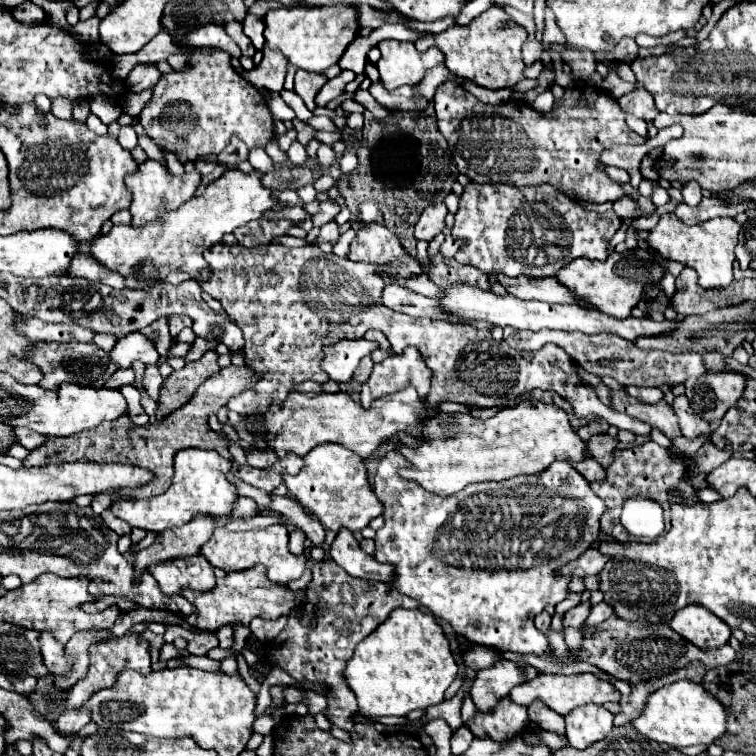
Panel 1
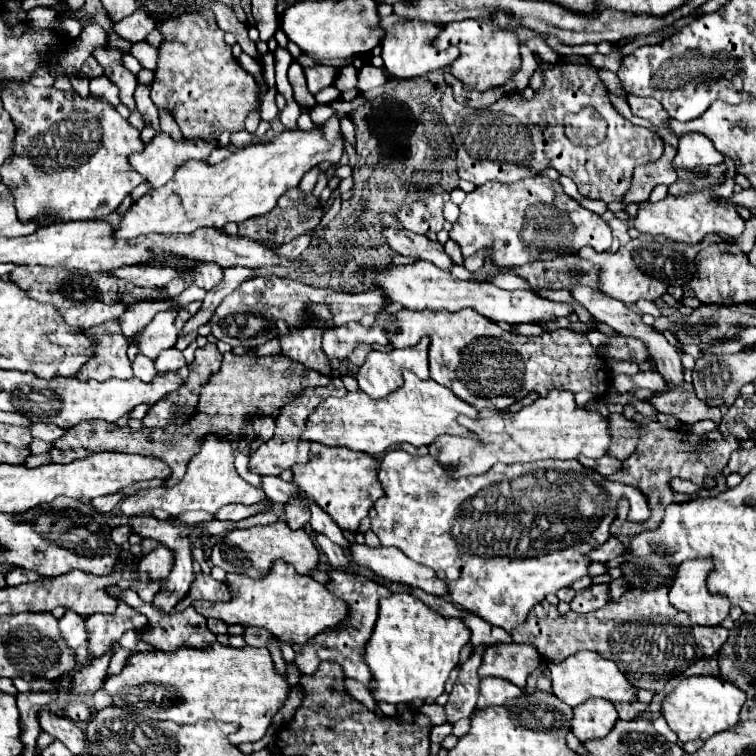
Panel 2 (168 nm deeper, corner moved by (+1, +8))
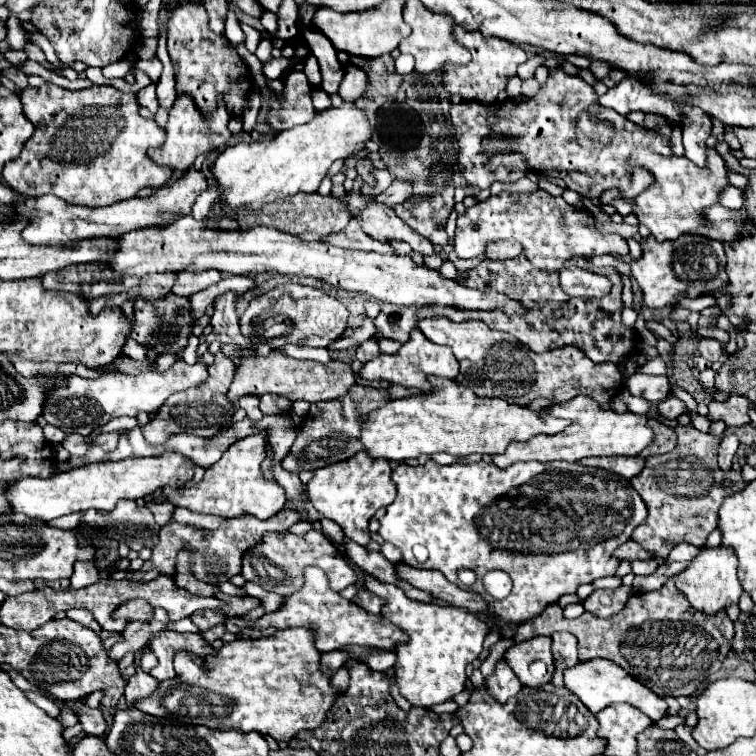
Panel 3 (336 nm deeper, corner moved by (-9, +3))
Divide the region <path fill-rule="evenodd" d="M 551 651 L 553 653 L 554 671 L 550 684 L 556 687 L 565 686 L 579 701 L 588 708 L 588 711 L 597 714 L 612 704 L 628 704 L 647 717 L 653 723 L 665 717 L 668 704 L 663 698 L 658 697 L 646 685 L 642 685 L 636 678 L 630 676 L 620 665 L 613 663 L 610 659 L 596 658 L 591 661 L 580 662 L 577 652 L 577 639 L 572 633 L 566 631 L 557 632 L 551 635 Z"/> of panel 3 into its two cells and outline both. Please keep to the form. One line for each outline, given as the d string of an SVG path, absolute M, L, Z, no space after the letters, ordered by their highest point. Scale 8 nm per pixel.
M566 631L551 635L551 651L553 653L554 671L550 684L556 687L565 686L565 668L580 663L577 652L577 639Z
M596 658L591 661L580 662L574 666L565 668L565 687L578 697L579 701L588 708L588 711L597 714L612 704L628 704L647 717L650 717L653 723L665 717L668 704L663 698L658 697L646 685L642 685L636 678L630 676L620 665L613 663L610 659Z

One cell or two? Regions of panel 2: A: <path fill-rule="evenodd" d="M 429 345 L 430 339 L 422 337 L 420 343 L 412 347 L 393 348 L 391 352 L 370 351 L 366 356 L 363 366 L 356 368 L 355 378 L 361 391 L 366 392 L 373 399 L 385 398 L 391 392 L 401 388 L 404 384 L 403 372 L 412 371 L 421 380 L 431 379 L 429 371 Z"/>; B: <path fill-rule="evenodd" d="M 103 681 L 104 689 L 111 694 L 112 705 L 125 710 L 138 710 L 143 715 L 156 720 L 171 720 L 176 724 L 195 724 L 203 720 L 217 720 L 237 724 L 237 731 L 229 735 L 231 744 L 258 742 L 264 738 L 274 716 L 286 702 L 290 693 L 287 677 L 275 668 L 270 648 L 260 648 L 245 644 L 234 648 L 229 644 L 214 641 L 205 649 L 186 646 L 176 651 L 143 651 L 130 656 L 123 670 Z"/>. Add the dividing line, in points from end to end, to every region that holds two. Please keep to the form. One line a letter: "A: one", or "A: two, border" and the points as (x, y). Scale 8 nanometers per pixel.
A: one
B: one

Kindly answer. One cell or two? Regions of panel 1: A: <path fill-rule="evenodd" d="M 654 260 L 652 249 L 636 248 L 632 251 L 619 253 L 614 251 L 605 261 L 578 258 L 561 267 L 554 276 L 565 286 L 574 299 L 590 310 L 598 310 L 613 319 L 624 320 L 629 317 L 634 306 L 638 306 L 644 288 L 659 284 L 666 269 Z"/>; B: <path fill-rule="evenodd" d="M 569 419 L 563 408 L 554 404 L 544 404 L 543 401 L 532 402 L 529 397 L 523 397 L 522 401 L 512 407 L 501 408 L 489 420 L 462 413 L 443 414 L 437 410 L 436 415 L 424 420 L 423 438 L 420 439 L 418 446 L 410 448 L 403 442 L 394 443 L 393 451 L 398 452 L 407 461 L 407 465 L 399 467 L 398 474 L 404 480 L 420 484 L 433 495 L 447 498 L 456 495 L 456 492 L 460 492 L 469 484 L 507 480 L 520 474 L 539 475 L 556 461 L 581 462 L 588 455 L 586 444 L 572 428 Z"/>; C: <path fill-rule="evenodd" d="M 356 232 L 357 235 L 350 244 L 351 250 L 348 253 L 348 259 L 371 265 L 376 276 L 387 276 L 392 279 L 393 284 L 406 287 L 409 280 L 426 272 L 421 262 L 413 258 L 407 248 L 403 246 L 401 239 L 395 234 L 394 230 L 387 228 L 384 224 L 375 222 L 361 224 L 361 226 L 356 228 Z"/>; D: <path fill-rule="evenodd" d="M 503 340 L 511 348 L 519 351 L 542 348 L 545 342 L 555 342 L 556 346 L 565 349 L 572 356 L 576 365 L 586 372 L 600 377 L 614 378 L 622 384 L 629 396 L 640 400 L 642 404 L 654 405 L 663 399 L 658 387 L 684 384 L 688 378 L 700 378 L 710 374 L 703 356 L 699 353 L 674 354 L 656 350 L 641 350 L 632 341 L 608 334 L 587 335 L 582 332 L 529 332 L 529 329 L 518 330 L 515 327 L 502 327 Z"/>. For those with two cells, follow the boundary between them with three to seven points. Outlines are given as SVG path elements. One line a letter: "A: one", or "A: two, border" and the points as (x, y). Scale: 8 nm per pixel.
A: one
B: one
C: one
D: two, border (625, 387), (628, 385), (657, 387)

